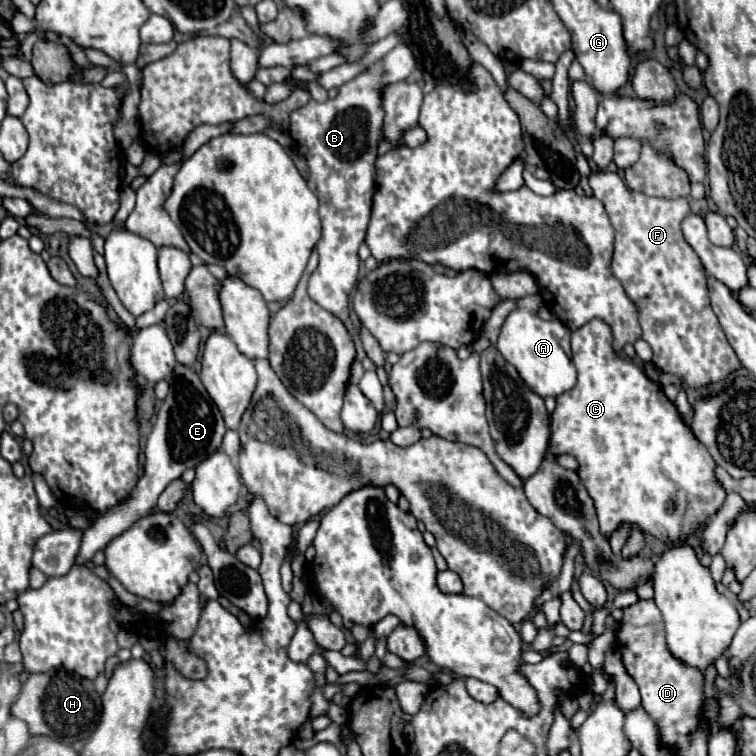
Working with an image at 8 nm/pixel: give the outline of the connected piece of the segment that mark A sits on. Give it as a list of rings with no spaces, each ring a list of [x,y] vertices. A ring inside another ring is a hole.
[[[540,295],[518,299],[518,309],[514,309],[500,331],[498,351],[512,363],[524,383],[540,397],[558,397],[576,383],[576,367],[570,361],[570,331],[562,323],[544,321],[536,315],[542,303]]]

